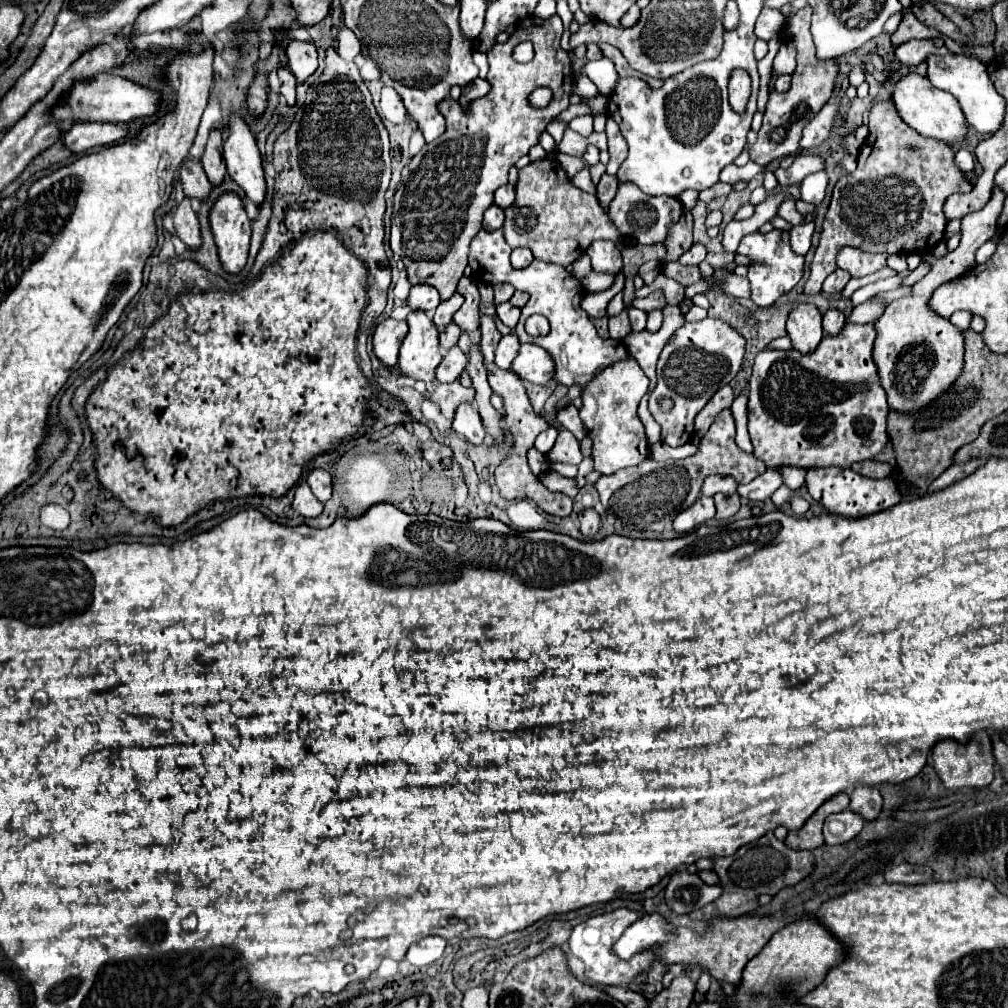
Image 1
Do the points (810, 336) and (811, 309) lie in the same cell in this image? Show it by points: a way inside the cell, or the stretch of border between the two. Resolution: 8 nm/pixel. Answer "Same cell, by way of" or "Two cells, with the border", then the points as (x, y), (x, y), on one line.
Same cell, by way of (804, 313)

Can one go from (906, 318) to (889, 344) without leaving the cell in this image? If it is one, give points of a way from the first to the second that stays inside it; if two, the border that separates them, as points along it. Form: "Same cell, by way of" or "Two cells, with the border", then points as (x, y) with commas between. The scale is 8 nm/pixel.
Same cell, by way of (894, 331)

